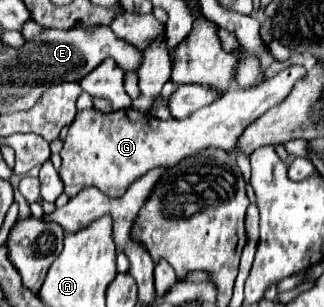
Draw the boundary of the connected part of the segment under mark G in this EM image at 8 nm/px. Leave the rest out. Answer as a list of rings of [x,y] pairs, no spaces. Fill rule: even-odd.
[[[290,64],[274,78],[262,80],[258,86],[246,90],[236,86],[230,88],[222,98],[182,120],[158,120],[148,112],[144,114],[134,108],[116,110],[110,114],[98,110],[82,110],[70,124],[70,130],[64,138],[64,148],[60,152],[60,178],[64,182],[64,192],[68,196],[76,196],[80,190],[96,186],[108,196],[122,196],[126,188],[142,178],[148,170],[158,166],[174,166],[192,154],[200,154],[200,150],[206,150],[208,146],[236,152],[238,166],[248,180],[250,162],[248,156],[236,150],[238,136],[266,110],[284,102],[284,98],[292,92],[292,86],[302,78],[306,78],[306,68],[300,64]]]

